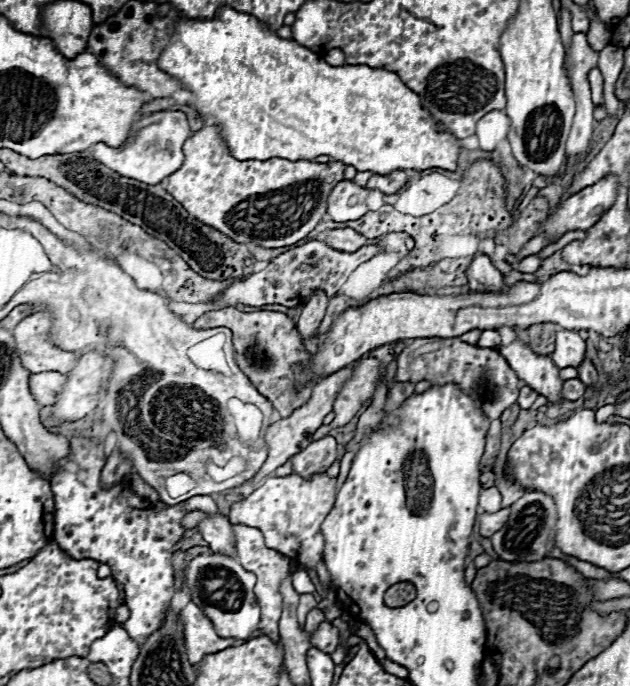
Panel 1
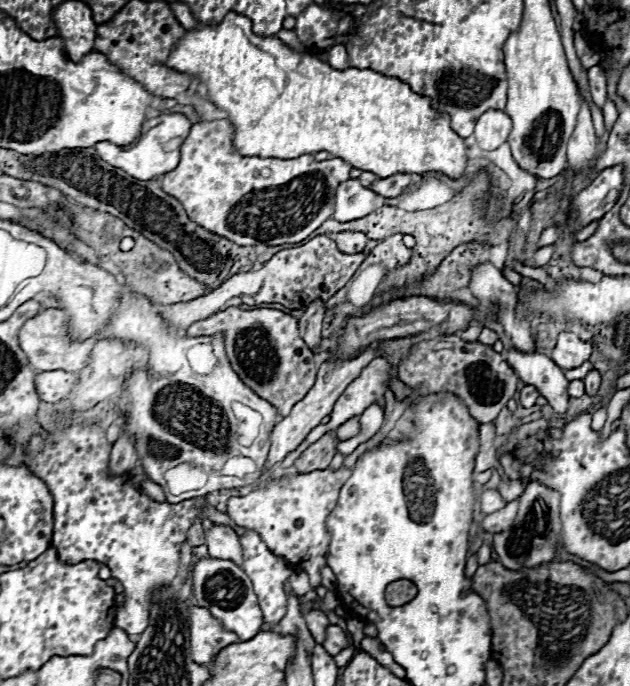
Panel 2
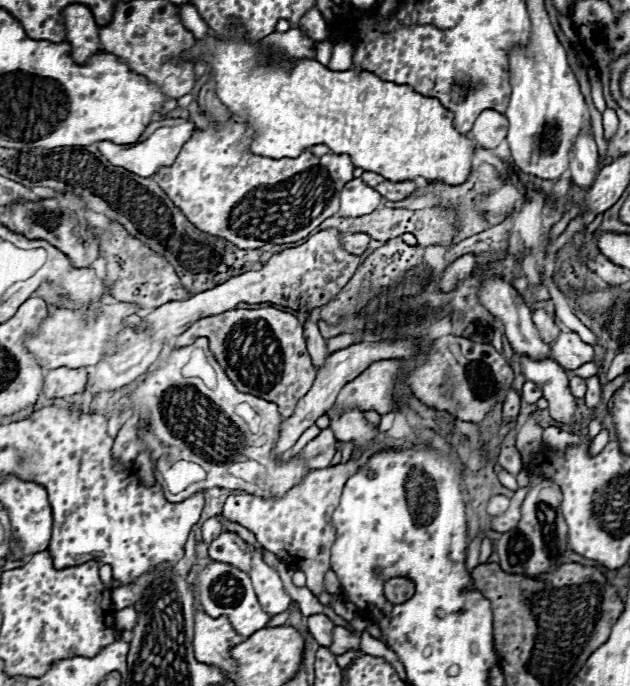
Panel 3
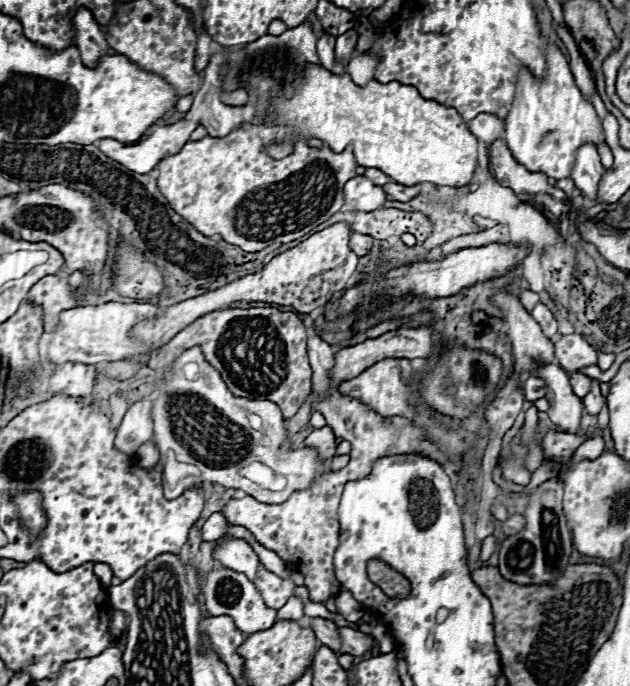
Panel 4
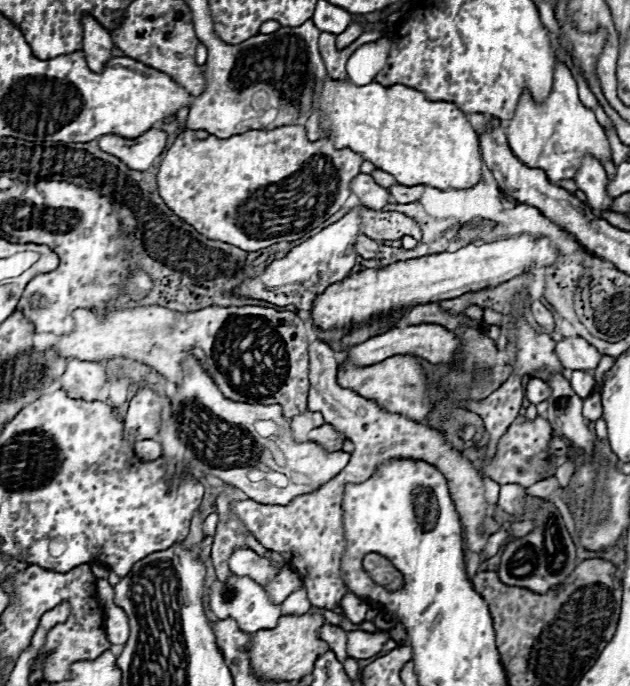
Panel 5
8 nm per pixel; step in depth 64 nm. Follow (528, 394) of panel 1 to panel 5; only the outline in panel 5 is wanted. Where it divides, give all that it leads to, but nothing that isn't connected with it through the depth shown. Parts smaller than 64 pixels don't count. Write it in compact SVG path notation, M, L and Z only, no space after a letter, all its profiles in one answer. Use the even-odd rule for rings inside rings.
M530 378L528 386L526 386L526 398L532 404L538 404L542 400L548 400L550 398L550 386L548 386L548 382L544 382L540 378Z

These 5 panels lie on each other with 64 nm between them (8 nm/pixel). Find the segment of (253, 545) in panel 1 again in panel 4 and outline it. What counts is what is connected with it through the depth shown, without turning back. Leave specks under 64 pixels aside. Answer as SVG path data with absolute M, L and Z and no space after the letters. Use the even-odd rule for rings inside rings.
M264 566L258 568L254 584L256 584L258 592L262 594L264 602L268 604L268 608L274 608L274 610L280 610L288 602L288 598L292 596L292 590L294 590L294 582L282 580L280 576L272 574Z

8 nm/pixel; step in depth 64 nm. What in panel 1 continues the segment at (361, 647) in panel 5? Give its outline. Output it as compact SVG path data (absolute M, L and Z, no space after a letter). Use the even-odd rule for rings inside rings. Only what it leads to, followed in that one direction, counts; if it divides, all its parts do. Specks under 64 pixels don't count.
M322 622L322 624L310 634L310 644L312 644L314 648L320 648L322 652L330 654L330 652L340 644L338 630L336 630L330 622Z

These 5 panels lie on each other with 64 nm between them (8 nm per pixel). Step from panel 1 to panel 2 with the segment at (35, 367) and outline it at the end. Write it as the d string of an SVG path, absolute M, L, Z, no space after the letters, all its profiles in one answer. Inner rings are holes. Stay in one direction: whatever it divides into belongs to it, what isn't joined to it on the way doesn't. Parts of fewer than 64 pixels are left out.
M48 308L40 314L36 314L32 320L28 320L20 332L18 332L18 342L22 352L28 356L28 362L36 372L46 372L46 370L64 370L64 372L76 372L88 362L88 354L98 342L98 338L90 338L84 342L72 342L68 338L66 330L66 316L62 310Z

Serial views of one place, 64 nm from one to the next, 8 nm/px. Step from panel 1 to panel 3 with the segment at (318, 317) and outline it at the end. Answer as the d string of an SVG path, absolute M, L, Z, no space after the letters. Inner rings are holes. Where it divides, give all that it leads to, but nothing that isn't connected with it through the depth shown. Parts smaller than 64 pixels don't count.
M310 318L304 322L304 338L306 338L306 344L308 344L308 352L312 356L312 362L316 368L320 368L328 356L328 350L326 350L326 340L320 336L318 332L318 320Z

